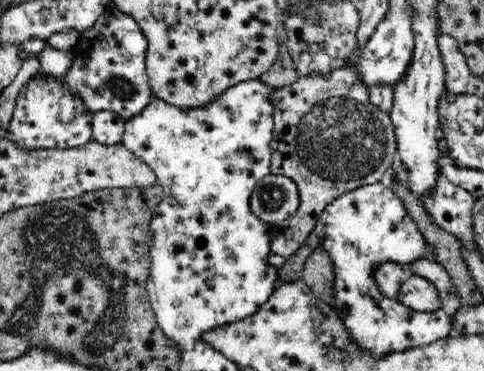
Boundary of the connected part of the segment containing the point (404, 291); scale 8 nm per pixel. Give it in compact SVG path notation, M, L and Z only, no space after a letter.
M418 275L406 278L398 290L398 301L418 313L441 312L441 298L436 285Z

